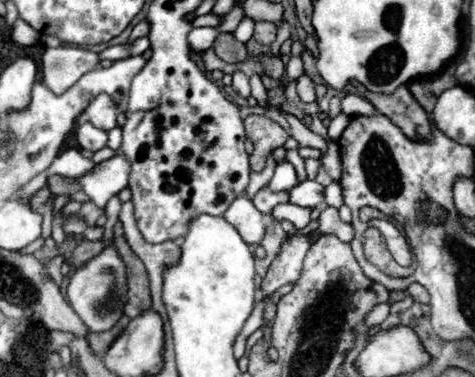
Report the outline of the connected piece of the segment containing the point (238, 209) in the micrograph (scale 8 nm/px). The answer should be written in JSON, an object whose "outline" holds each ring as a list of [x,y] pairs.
{"outline":[[[247,196],[235,198],[223,218],[241,234],[247,244],[259,244],[265,234],[265,218]]]}

